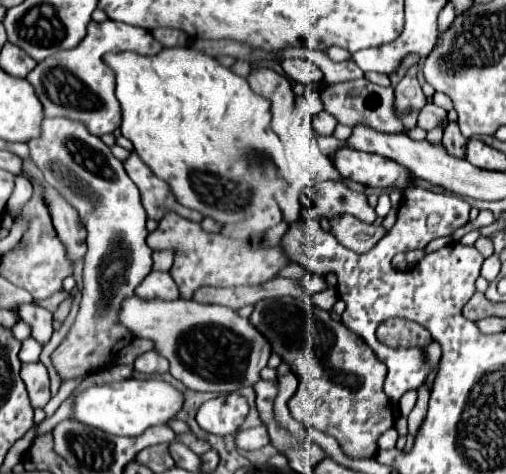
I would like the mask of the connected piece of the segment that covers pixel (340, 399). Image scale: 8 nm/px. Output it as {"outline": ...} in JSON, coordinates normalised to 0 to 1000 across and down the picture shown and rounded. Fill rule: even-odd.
{"outline":[[[575,624],[516,633],[504,641],[492,679],[536,722],[540,747],[555,751],[579,785],[591,781],[595,759],[611,759],[619,772],[607,789],[587,793],[591,823],[571,844],[579,882],[654,916],[690,966],[745,966],[745,928],[777,903],[781,876],[757,827],[765,776],[745,759],[737,738],[674,679],[658,675],[646,654],[626,650],[611,633]]]}

